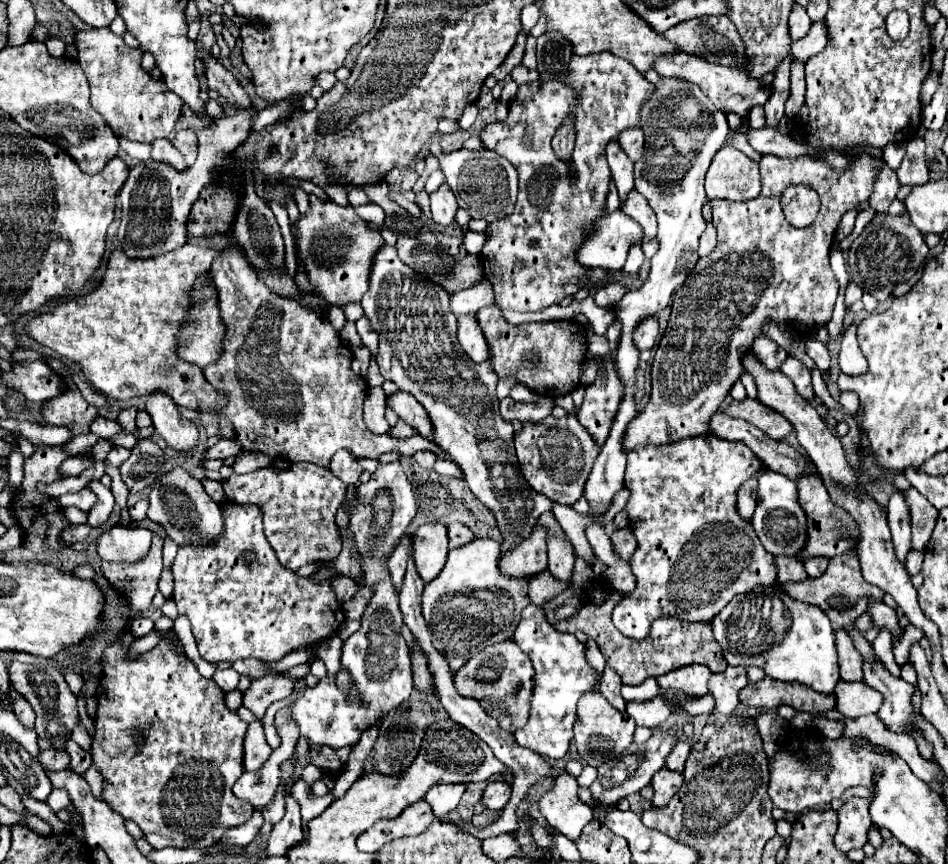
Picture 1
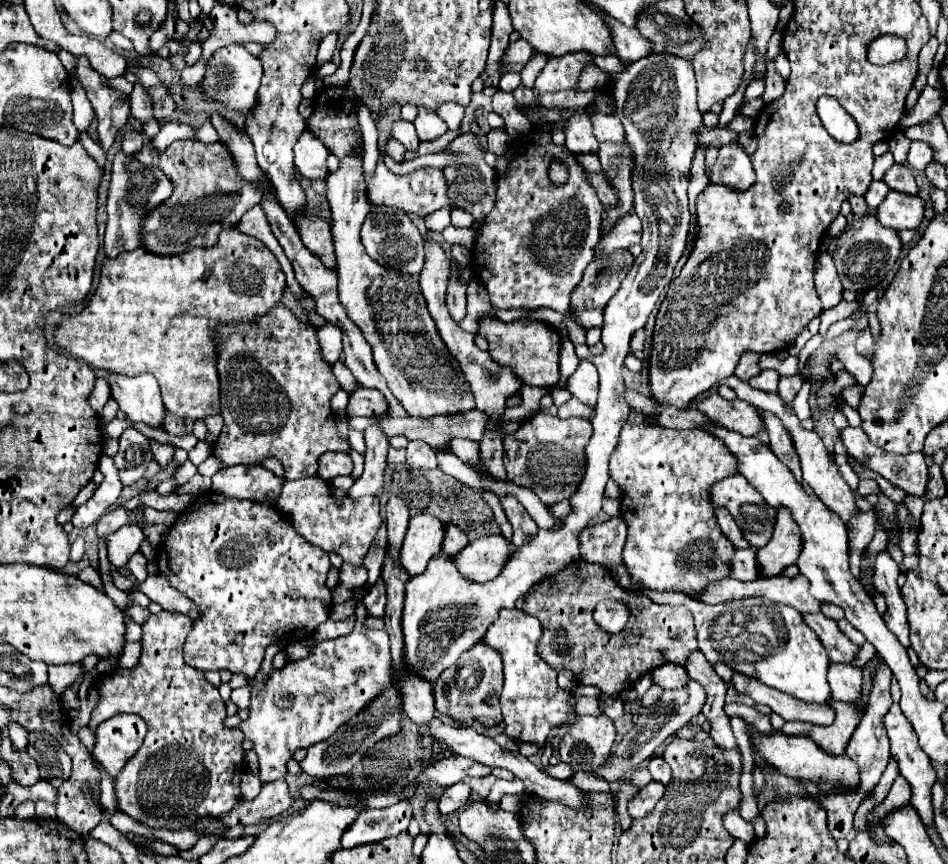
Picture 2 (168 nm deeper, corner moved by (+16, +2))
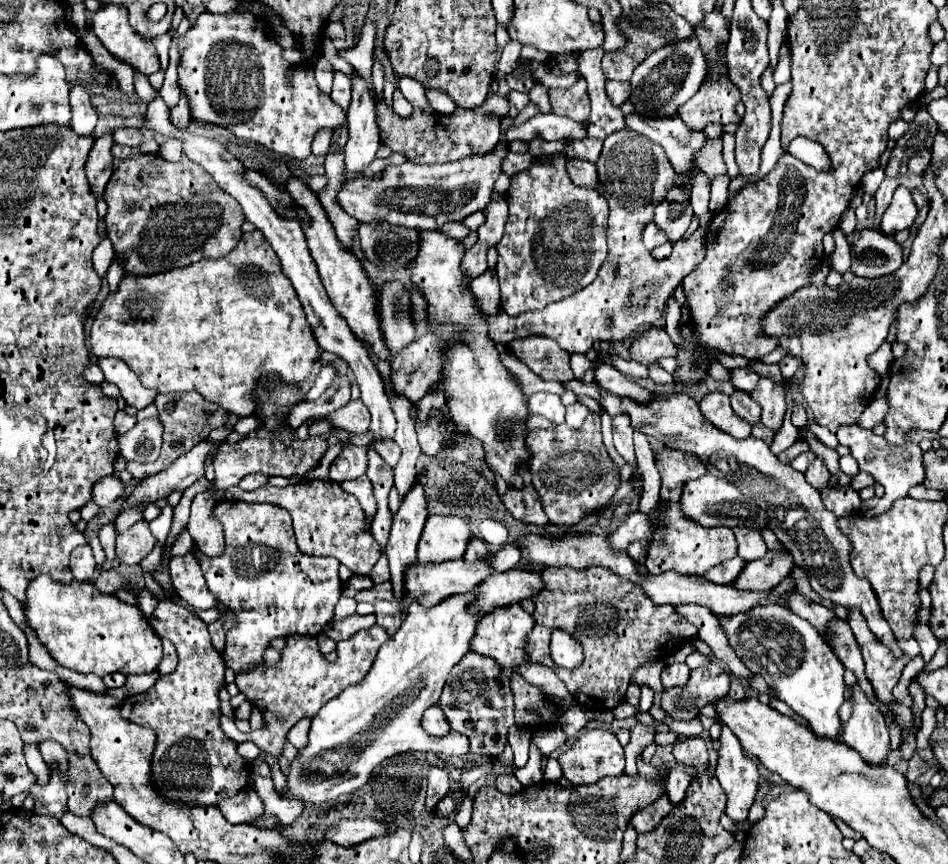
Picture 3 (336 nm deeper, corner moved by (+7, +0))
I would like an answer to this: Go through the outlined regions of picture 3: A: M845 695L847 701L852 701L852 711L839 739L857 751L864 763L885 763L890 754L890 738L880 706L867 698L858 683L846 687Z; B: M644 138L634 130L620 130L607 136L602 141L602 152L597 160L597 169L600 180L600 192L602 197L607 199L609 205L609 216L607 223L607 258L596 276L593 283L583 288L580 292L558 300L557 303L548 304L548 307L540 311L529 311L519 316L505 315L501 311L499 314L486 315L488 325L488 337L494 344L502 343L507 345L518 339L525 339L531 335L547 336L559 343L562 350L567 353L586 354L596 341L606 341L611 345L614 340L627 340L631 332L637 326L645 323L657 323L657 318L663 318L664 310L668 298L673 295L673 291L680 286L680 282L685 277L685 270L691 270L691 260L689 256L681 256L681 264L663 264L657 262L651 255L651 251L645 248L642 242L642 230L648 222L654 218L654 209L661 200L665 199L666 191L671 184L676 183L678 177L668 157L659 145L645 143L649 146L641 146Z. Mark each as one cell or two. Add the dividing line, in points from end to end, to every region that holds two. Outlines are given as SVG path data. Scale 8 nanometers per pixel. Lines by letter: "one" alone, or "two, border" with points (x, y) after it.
A: one
B: one

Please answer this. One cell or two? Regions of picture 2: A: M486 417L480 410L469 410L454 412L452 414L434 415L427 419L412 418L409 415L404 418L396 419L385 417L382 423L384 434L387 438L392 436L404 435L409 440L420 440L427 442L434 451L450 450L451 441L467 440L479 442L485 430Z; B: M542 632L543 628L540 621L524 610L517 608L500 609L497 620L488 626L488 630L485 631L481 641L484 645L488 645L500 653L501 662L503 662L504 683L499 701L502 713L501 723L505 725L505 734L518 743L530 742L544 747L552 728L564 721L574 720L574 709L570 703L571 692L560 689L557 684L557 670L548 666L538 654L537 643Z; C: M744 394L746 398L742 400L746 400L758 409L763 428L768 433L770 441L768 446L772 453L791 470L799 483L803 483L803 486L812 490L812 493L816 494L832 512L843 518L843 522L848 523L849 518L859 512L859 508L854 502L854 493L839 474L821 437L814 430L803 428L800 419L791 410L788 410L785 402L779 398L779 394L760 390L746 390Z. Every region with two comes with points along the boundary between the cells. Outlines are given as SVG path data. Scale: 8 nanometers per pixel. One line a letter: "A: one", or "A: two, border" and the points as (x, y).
A: one
B: one
C: two, border (758, 409), (766, 409), (773, 413), (790, 434), (798, 456), (801, 482)

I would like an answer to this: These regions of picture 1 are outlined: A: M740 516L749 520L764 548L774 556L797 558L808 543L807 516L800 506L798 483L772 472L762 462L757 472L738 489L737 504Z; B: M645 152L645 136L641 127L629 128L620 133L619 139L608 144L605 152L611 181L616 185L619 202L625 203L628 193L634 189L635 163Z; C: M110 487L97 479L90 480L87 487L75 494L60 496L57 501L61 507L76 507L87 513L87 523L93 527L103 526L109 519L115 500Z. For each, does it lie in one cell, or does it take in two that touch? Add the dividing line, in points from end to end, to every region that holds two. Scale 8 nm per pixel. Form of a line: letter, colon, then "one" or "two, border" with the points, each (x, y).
A: two, border (768, 470), (757, 479), (757, 500), (749, 521)
B: two, border (617, 140), (625, 154), (635, 162)
C: two, border (88, 487), (95, 496), (95, 501), (88, 509), (88, 512)

